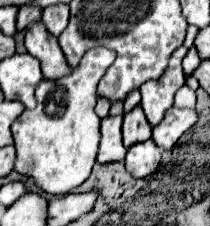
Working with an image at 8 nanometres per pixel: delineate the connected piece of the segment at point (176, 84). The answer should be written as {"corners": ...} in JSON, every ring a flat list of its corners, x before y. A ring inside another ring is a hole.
{"corners":[[180,47,176,53,172,53,168,73,164,73,160,81,150,81,148,85,140,87,140,95,142,95,140,105,152,127,156,127,164,119,164,113,174,103,174,93,186,83,182,75,182,65,180,65,184,55,186,55,186,47]]}

